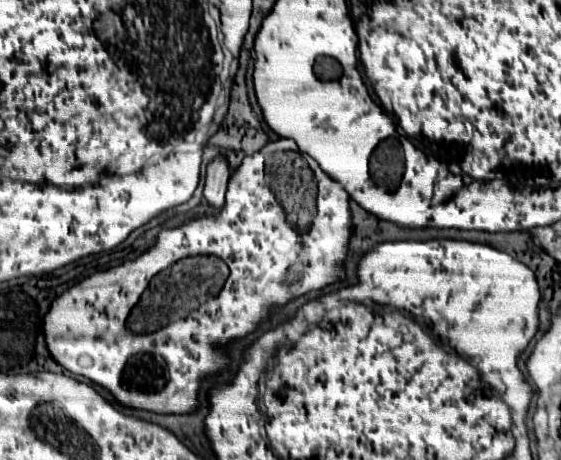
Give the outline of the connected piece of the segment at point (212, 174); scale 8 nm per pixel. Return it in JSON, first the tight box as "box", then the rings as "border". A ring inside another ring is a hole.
{"box":[204,156,230,208],"border":[[[218,156],[210,166],[206,174],[206,186],[204,186],[204,198],[210,204],[210,208],[222,208],[224,206],[224,194],[230,180],[230,168],[222,156]]]}

